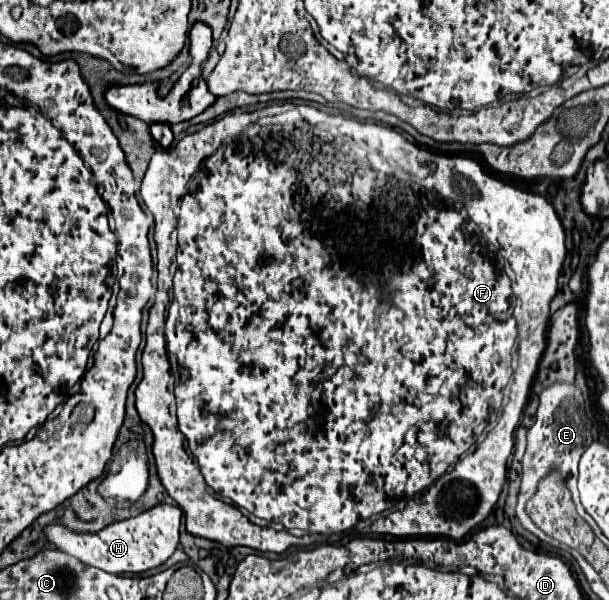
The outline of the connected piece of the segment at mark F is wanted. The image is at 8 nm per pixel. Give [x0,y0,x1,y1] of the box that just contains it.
[135,102,567,554]

